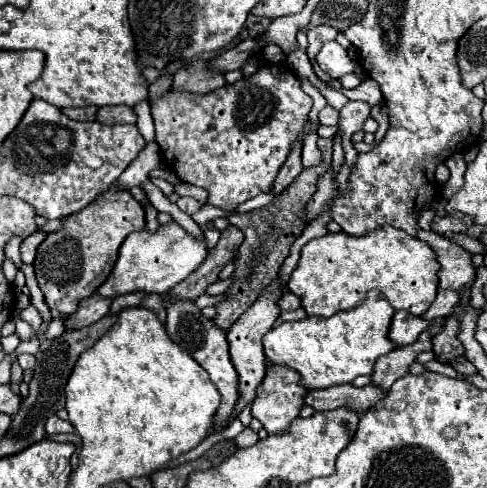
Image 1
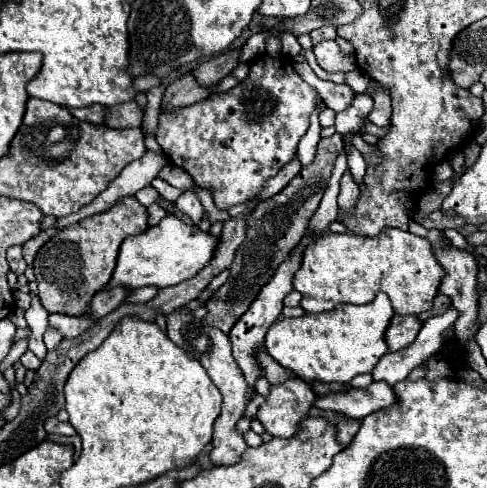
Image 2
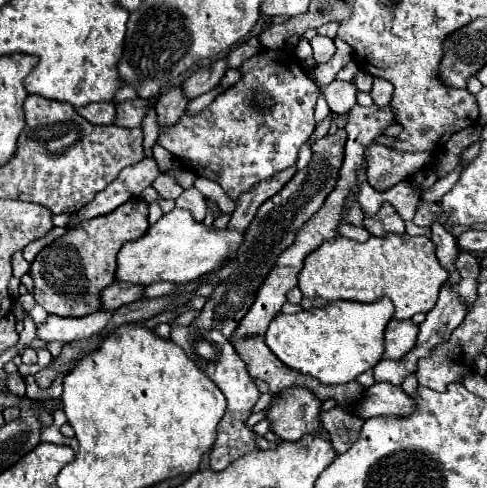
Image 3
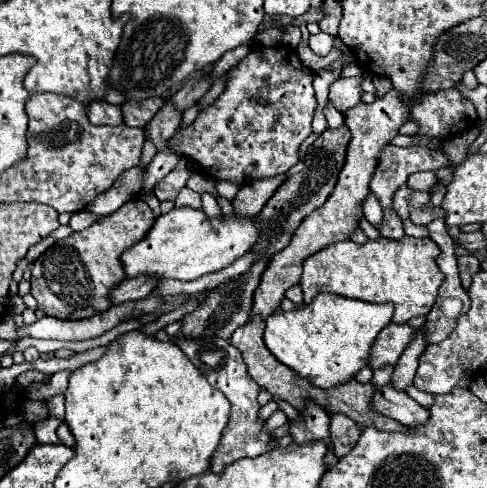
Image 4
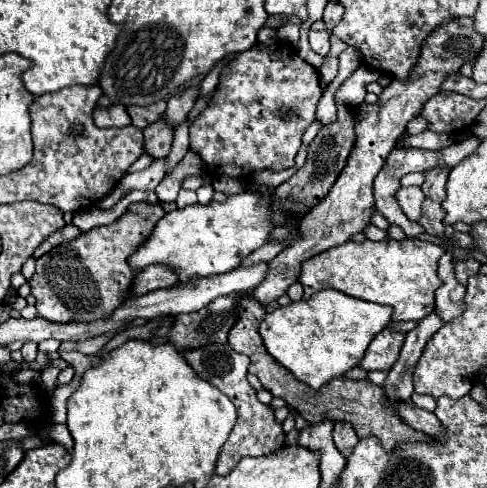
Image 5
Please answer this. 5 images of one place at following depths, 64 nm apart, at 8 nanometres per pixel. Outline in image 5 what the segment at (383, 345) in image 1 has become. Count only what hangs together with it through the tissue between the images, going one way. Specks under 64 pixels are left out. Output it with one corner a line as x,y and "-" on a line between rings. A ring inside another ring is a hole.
326,288
326,290
316,292
308,302
306,300
290,302
288,306
278,306
276,310
266,312
264,320
260,322
260,336
264,340
268,354
276,362
280,362
286,370
290,370
294,374
294,378
298,378
300,382
306,382
310,388
318,390
328,380
340,378
346,370
350,370
358,364
360,356
364,356
372,338
386,328
386,324
390,322
390,316
392,316
392,308
388,308
388,306
378,306
378,304
372,304
366,300
350,298
350,296
344,296
342,292

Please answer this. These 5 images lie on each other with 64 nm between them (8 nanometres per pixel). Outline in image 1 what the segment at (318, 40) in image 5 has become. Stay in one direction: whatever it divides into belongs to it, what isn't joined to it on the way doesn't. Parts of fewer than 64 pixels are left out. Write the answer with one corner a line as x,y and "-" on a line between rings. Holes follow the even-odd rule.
326,42
318,56
316,56
318,66
330,74
332,78
342,78
348,72
354,72
354,60
346,54
346,50
338,42

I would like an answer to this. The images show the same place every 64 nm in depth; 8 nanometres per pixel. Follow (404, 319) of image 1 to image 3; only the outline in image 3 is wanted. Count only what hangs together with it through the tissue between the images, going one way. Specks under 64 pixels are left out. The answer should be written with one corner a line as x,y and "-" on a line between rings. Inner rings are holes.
390,320
384,332
384,360
400,360
416,344
418,326
412,320

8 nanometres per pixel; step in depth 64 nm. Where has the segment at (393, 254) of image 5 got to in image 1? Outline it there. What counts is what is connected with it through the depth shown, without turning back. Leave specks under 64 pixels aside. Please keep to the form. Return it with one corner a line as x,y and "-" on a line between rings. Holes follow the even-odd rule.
382,226
378,232
370,232
366,236
350,236
346,232
340,232
340,234
328,232
326,236
310,240
302,248
300,262
290,276
288,288
296,296
300,296
302,308
306,310
308,316
332,316
334,312
354,308
366,300
366,294
370,290
382,292
396,310
406,310
414,316
422,316
436,298
438,272
440,272
440,264
436,260
434,250
426,242
406,234
404,230

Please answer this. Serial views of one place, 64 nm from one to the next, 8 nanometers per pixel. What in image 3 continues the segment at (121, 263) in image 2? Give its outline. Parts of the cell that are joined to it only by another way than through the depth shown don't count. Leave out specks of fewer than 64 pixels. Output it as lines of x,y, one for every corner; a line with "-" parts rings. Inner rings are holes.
174,208
172,212
164,214
156,224
152,224
140,240
124,244
124,248
118,252
116,278
122,282
134,282
142,286
160,280
192,282
212,270
222,268
228,260
234,260
244,240
244,232
232,228
218,230
214,226
206,226
204,222
198,222
188,210

